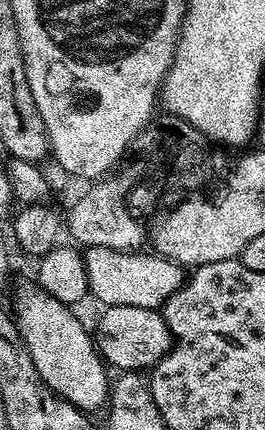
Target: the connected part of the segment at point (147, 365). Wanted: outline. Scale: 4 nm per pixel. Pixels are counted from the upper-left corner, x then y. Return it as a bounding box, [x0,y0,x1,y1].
[95,305,173,372]

